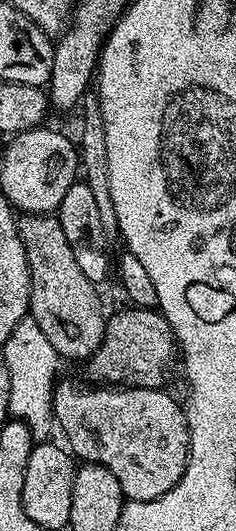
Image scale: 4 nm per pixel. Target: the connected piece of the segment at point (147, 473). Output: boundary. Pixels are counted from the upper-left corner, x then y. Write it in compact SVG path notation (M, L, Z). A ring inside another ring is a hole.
M60 379L54 385L53 392L53 415L58 427L62 428L67 442L66 445L70 448L70 451L82 461L88 463L102 464L105 468L111 470L111 474L115 475L115 478L119 480L120 488L123 490L126 499L133 501L153 501L155 498L161 497L171 490L178 482L179 478L185 473L185 463L189 461L189 423L185 417L185 409L180 403L176 404L172 398L165 393L164 389L156 388L131 388L131 387L118 387L111 386L83 386L79 382L73 382L71 380Z

